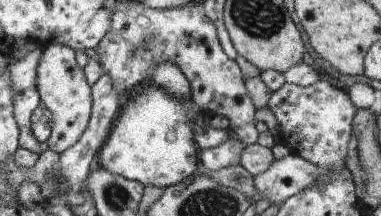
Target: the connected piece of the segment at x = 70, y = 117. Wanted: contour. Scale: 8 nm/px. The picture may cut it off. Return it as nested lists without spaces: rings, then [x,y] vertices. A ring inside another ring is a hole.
[[[47,44],[42,48],[39,69],[36,71],[36,89],[41,105],[52,116],[52,129],[47,139],[48,149],[61,154],[75,145],[87,131],[92,112],[92,86],[88,85],[84,70],[76,62],[76,51],[67,45]]]

